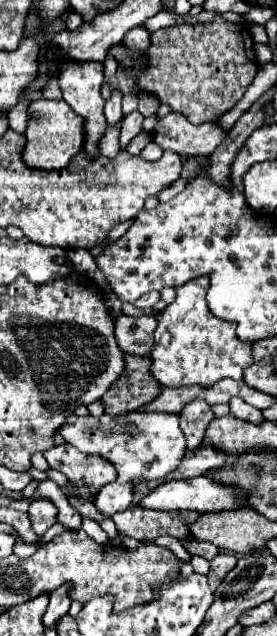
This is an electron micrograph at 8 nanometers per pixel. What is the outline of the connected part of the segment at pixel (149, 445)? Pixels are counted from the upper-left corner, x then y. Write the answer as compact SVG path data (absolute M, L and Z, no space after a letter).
M122 413L116 417L102 415L94 419L92 415L76 417L76 421L62 425L60 433L64 439L74 445L76 449L82 449L84 453L94 453L106 457L112 465L116 465L118 479L114 483L108 483L108 487L102 487L98 497L94 499L94 505L98 511L102 511L106 517L128 509L132 503L132 487L134 481L152 481L162 479L166 473L172 473L184 453L186 453L186 439L180 431L178 415L170 413Z

